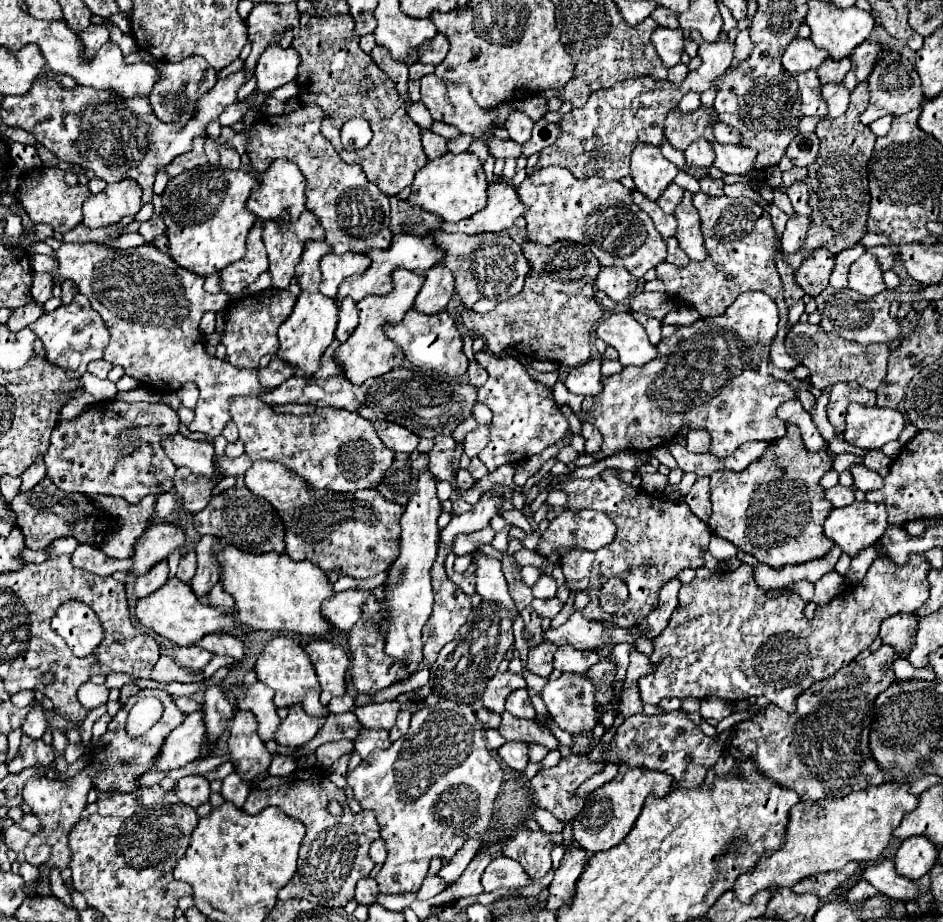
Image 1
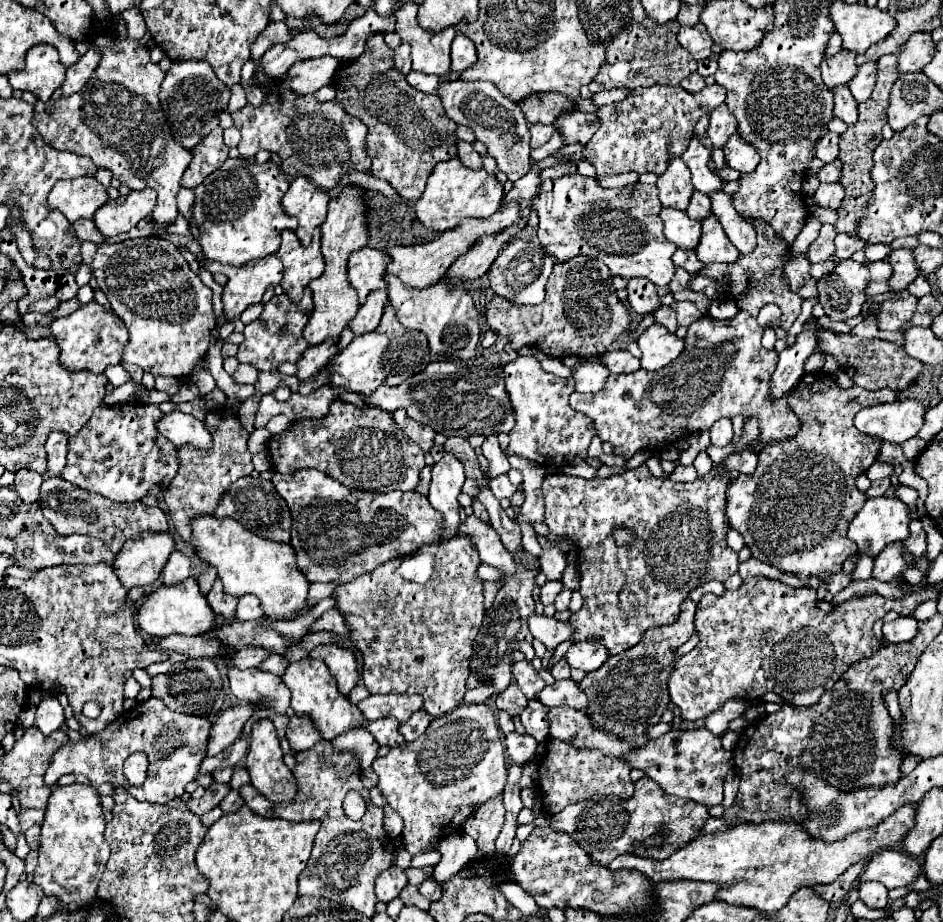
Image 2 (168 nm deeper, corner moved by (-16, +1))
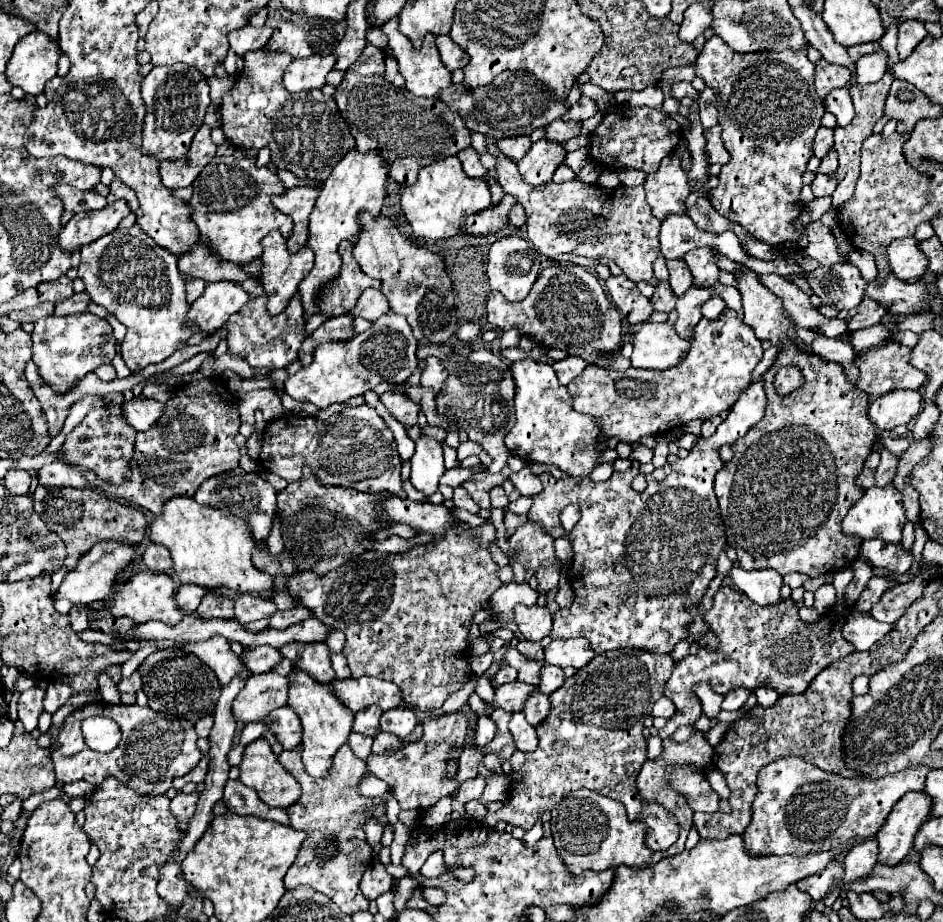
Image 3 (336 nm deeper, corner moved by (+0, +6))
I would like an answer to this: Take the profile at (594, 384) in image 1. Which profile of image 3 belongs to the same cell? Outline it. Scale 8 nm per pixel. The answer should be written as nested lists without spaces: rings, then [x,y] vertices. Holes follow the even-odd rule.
[[[568,356],[566,360],[554,362],[556,376],[558,376],[560,384],[564,384],[564,386],[568,386],[574,378],[578,378],[584,368],[586,368],[586,360],[580,356]]]

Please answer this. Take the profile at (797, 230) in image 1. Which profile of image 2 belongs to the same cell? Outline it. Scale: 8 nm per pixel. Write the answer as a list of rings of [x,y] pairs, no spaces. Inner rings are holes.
[[[822,225],[818,239],[810,245],[810,251],[808,251],[810,263],[828,261],[830,257],[834,257],[834,253],[836,253],[834,237],[836,237],[836,229],[832,225]]]

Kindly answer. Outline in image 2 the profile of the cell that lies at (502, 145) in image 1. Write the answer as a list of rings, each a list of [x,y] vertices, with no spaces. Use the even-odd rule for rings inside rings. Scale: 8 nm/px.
[[[556,131],[556,133],[552,135],[552,139],[550,139],[542,149],[538,147],[538,151],[532,151],[532,153],[530,153],[530,157],[532,157],[532,159],[536,159],[536,161],[540,161],[540,159],[546,159],[546,157],[554,155],[560,147],[564,147],[564,145],[566,145],[562,139],[564,139],[564,137],[560,135],[560,131]]]

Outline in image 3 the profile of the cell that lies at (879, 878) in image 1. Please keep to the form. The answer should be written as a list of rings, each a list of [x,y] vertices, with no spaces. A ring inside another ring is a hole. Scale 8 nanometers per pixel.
[[[868,838],[858,842],[844,858],[844,884],[866,878],[872,868],[878,864],[878,842],[876,838]]]

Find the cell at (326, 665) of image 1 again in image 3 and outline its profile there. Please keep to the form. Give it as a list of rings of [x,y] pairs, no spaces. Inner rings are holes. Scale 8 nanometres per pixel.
[[[292,642],[292,644],[282,646],[280,654],[284,658],[290,658],[298,668],[308,672],[320,684],[328,684],[334,680],[334,670],[330,664],[330,650],[324,642],[316,642],[316,644]]]

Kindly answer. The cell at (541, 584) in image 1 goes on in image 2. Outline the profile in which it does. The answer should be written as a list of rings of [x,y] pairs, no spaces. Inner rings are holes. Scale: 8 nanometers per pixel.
[[[546,581],[544,587],[540,587],[540,593],[538,593],[542,605],[550,605],[550,603],[554,603],[556,595],[560,593],[560,587],[562,587],[560,581]]]

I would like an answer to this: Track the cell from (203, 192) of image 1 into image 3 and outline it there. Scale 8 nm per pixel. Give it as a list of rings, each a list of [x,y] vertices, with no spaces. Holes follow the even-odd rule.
[[[214,156],[202,170],[202,174],[192,182],[192,198],[188,204],[192,204],[192,220],[196,220],[196,226],[200,230],[200,236],[210,242],[210,248],[222,258],[236,264],[248,264],[260,258],[262,246],[260,240],[272,232],[280,230],[282,236],[292,234],[292,218],[288,218],[284,212],[276,210],[272,204],[272,194],[282,194],[284,186],[278,180],[276,172],[270,172],[266,166],[258,168],[254,158],[234,158],[234,156]]]

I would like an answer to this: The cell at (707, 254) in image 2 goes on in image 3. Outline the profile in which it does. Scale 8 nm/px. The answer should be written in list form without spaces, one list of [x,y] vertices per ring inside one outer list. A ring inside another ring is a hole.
[[[696,248],[684,256],[694,282],[714,286],[718,280],[718,258],[712,248]]]

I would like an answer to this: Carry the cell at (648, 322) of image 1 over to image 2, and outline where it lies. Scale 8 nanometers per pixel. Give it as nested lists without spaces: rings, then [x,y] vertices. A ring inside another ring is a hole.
[[[658,307],[656,311],[654,311],[654,317],[658,319],[658,323],[660,325],[664,325],[668,331],[676,331],[678,329],[678,319],[676,319],[676,311],[672,311],[672,307]]]

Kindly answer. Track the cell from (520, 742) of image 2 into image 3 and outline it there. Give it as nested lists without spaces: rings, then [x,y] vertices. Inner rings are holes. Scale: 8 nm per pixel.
[[[478,718],[478,726],[476,726],[476,746],[488,746],[498,734],[498,726],[492,718]]]

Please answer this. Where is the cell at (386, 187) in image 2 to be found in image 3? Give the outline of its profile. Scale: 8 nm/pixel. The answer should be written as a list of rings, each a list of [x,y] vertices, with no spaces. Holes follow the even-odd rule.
[[[279,169],[277,171],[279,179],[283,182],[286,189],[293,188],[296,186],[311,186],[314,185],[318,188],[321,188],[323,182],[313,182],[308,179],[299,179],[292,172]]]

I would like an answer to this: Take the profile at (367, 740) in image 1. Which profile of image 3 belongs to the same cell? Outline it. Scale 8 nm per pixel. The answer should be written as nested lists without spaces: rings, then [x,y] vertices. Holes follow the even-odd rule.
[[[368,706],[368,708],[360,710],[360,712],[356,712],[354,732],[360,732],[360,734],[370,736],[370,738],[378,736],[378,734],[382,732],[382,730],[380,730],[380,724],[378,724],[380,714],[382,714],[380,706]]]

